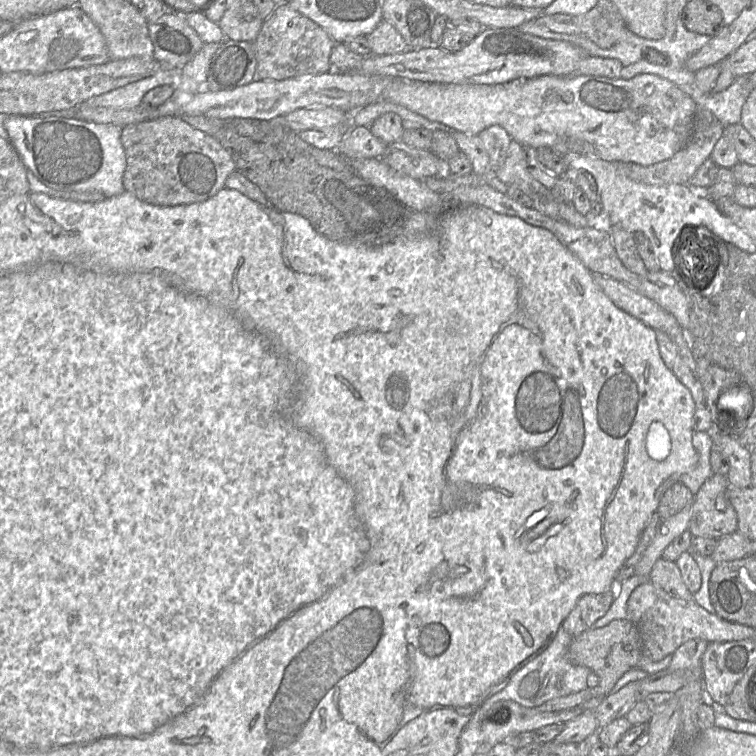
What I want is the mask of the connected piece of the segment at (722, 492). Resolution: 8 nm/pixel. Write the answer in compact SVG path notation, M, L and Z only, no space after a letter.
M712 474L694 495L688 530L693 537L719 539L738 530L738 518L732 506L727 476Z

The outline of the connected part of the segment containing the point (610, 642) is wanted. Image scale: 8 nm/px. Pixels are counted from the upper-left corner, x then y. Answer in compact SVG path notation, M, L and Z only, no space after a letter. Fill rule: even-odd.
M615 619L601 628L590 628L573 638L567 652L576 665L588 667L599 677L599 685L592 688L592 697L606 697L616 682L628 671L636 668L642 658L642 642L637 627L628 619Z

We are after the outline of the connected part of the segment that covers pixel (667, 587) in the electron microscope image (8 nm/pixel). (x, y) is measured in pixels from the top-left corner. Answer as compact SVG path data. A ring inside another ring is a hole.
M658 559L649 575L650 581L671 597L686 601L693 600L693 593L685 585L676 561Z

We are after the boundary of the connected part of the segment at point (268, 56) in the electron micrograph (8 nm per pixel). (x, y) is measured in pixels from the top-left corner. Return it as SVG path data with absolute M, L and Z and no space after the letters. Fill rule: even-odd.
M288 2L276 6L273 13L263 21L261 29L253 41L257 67L257 80L283 80L301 75L323 74L332 71L330 54L335 42L315 22L293 9Z

